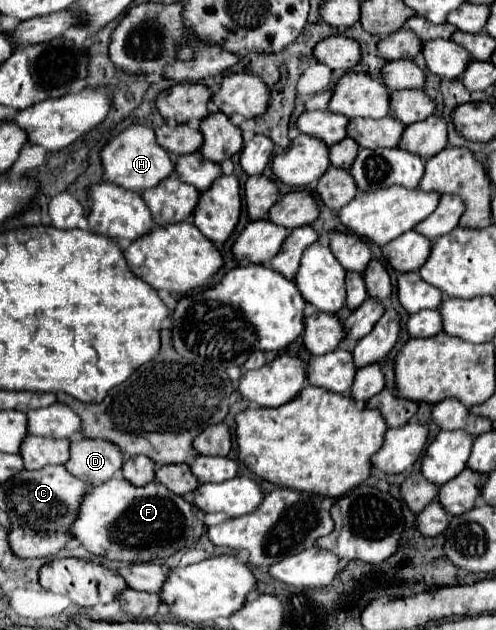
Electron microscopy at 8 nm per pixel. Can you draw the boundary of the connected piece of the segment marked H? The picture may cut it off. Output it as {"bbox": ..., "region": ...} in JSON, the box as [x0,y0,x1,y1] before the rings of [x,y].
{"bbox":[99,124,173,192],"region":[[[131,124],[117,136],[113,136],[99,152],[101,166],[103,166],[103,178],[119,184],[121,188],[141,192],[145,188],[157,186],[163,178],[167,178],[173,172],[173,160],[169,158],[169,152],[163,150],[155,142],[155,132],[141,124]]]}

